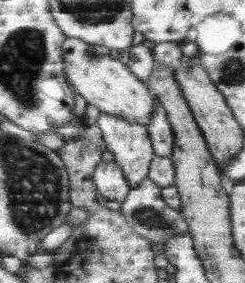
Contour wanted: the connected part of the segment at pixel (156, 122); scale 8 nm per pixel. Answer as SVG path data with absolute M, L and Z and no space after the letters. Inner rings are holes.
M158 98L155 99L155 110L147 128L153 139L156 154L170 158L175 146L175 133L168 119L167 111Z

